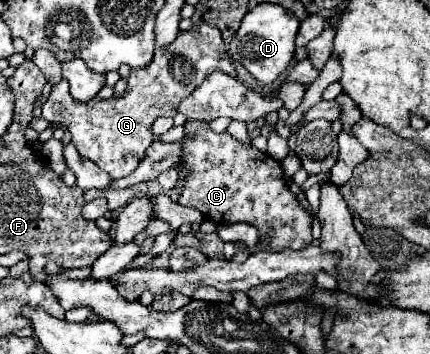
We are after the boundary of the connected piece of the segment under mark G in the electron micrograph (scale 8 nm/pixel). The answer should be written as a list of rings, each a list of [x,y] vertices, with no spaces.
[[[199,25],[191,31],[179,33],[177,39],[165,49],[155,49],[155,57],[145,69],[131,69],[127,89],[121,97],[95,97],[89,103],[73,101],[73,97],[69,97],[67,81],[61,80],[43,103],[43,117],[51,123],[65,125],[73,135],[73,145],[85,159],[93,161],[113,179],[127,177],[137,168],[145,149],[154,142],[152,125],[157,117],[175,115],[181,99],[201,85],[213,71],[223,71],[229,77],[237,77],[235,67],[227,57],[221,31],[211,25]]]

